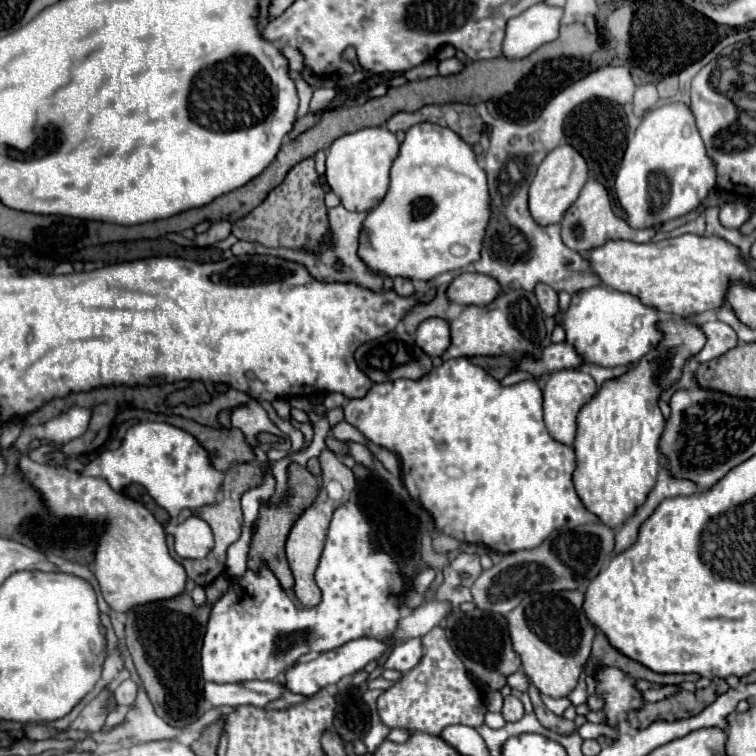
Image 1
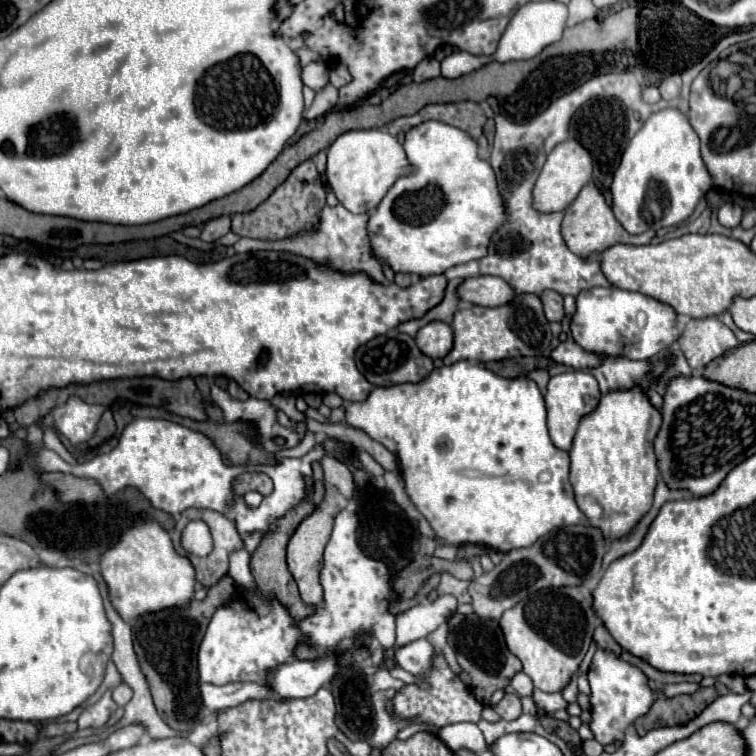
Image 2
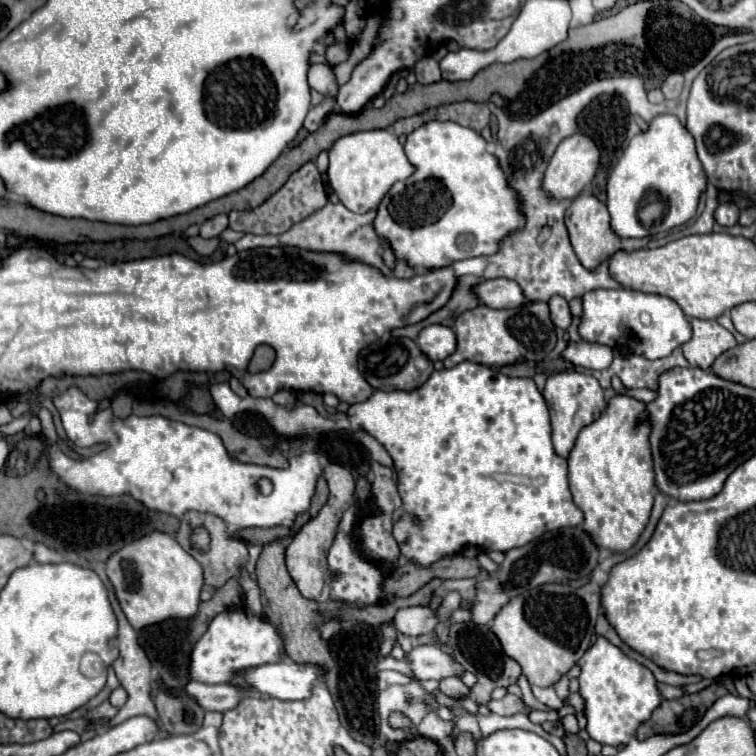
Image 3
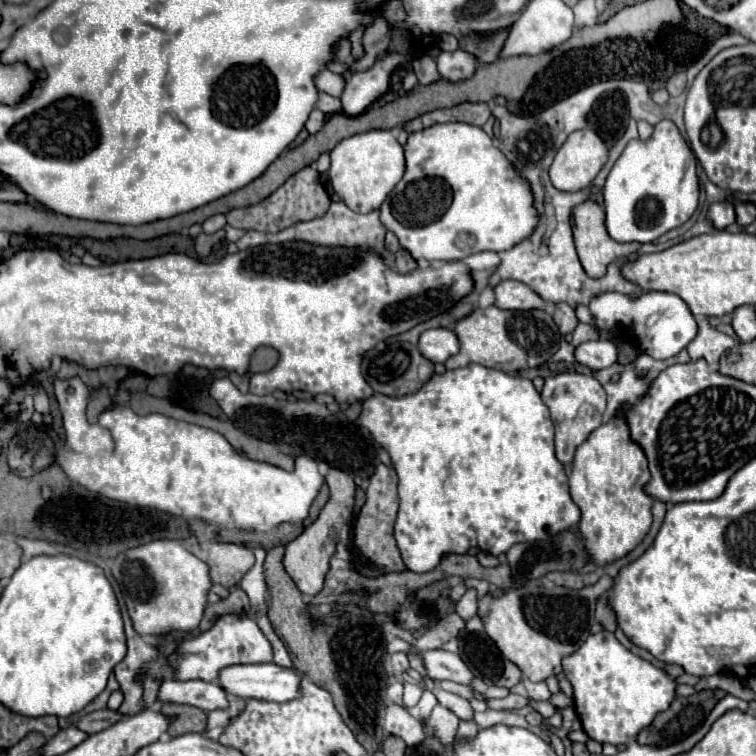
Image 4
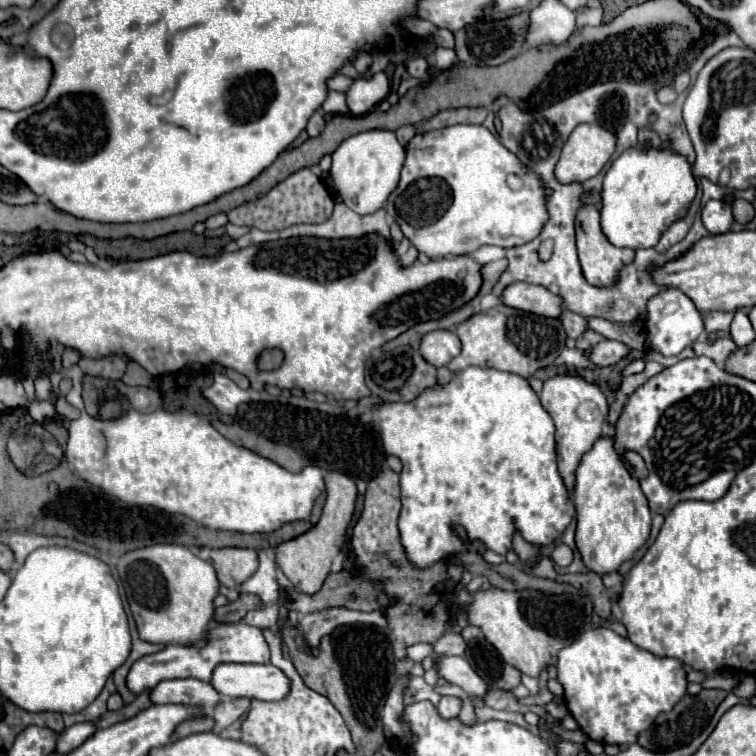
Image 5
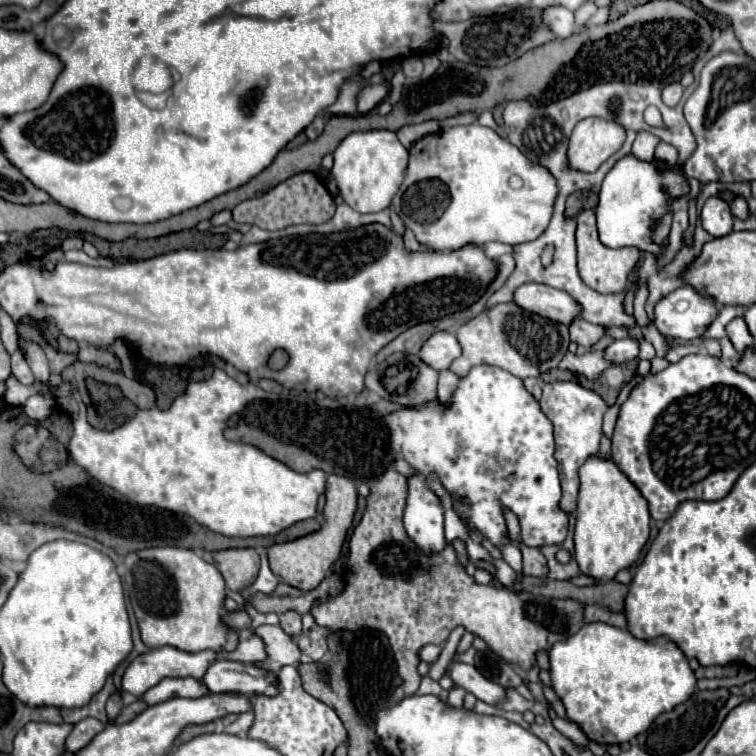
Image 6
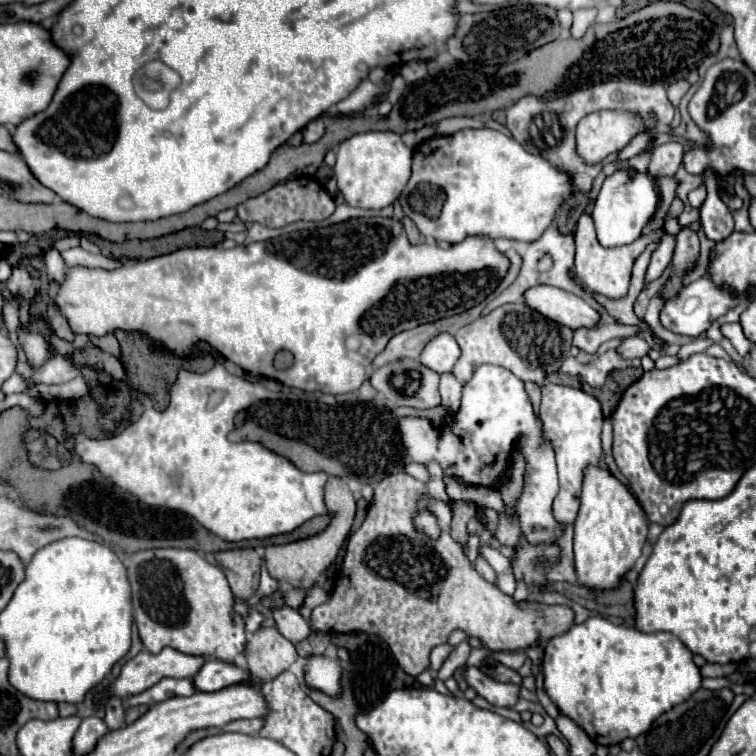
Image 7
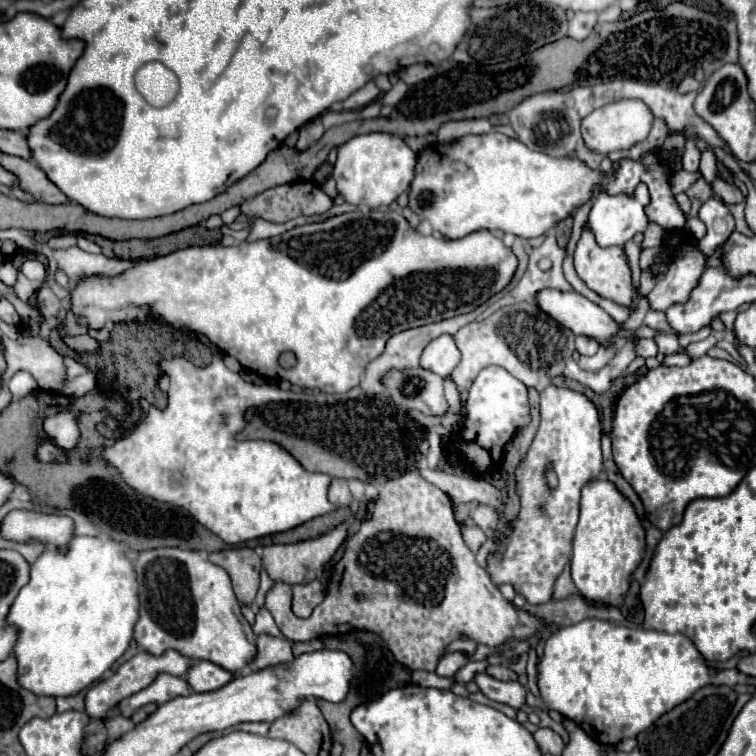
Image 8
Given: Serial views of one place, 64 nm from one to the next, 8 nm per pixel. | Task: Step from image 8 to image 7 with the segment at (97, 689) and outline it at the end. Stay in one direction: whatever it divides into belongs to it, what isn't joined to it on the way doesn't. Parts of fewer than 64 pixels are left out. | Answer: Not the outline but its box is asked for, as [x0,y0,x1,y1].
[110,648,204,698]

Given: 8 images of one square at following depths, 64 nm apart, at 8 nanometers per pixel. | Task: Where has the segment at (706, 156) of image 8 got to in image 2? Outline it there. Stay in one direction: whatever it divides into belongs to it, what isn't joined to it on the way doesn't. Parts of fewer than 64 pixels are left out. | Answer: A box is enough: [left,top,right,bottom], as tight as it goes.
[718,204,744,228]

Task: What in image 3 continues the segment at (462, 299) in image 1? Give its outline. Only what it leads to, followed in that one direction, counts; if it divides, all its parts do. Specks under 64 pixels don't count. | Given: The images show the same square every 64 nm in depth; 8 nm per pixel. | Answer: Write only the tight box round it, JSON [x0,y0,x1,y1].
[472,278,528,308]

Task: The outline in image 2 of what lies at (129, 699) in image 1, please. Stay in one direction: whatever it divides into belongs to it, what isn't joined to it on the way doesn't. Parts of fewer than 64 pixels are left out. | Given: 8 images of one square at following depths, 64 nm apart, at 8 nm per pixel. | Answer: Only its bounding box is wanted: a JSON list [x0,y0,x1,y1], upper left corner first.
[112,682,132,706]

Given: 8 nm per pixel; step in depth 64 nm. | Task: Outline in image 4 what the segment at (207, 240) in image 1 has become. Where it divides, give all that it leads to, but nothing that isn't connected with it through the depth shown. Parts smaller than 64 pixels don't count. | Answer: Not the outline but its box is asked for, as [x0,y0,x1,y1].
[202,214,226,234]

